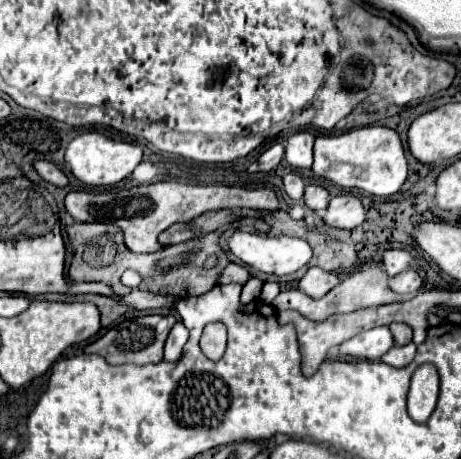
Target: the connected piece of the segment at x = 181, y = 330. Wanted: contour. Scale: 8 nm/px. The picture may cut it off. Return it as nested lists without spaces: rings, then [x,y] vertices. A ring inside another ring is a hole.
[[[178,321],[172,327],[172,331],[170,331],[168,339],[166,339],[166,345],[164,345],[164,361],[178,361],[180,355],[182,355],[184,345],[186,345],[186,341],[188,341],[188,329]]]

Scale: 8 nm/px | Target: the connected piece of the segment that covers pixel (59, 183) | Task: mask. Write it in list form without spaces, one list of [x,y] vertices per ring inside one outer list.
[[[36,161],[34,167],[42,175],[42,179],[46,179],[48,183],[52,183],[56,187],[66,187],[68,185],[68,177],[54,163],[50,163],[50,161]]]

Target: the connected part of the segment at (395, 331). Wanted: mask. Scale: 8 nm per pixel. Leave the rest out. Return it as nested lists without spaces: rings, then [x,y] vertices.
[[[392,323],[390,331],[394,335],[396,345],[406,345],[406,343],[412,341],[412,329],[408,325],[404,325],[404,323]]]

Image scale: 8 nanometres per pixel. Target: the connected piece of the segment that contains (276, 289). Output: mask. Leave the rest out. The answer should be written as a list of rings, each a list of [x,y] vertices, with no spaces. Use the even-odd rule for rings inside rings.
[[[274,281],[274,283],[264,283],[260,299],[264,299],[266,303],[272,303],[272,301],[274,301],[274,297],[280,293],[280,287],[282,287],[282,285],[280,285],[278,281]]]

